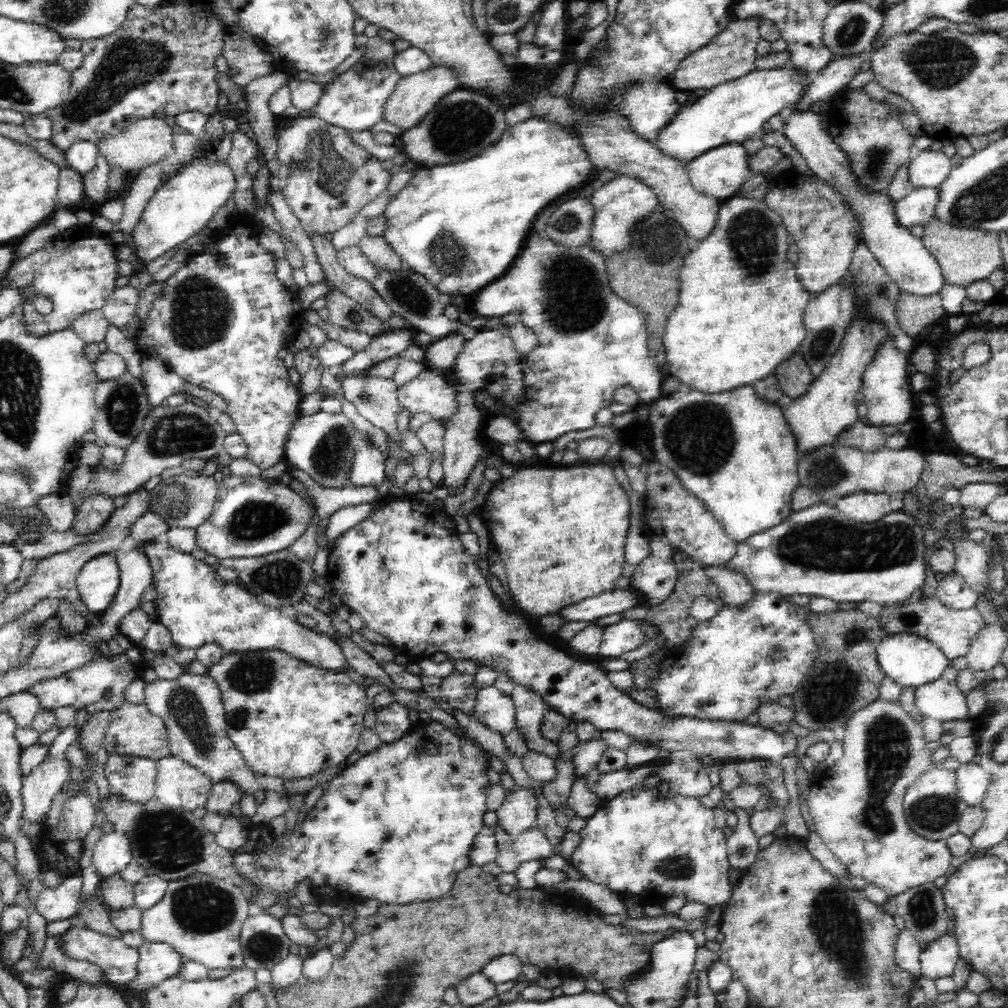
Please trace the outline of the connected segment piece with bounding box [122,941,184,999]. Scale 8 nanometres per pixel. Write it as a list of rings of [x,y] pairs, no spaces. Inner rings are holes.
[[[145,941],[137,949],[138,974],[134,980],[122,986],[126,999],[130,998],[130,994],[142,999],[144,989],[176,975],[184,959],[184,956],[178,954],[170,945],[160,942]]]

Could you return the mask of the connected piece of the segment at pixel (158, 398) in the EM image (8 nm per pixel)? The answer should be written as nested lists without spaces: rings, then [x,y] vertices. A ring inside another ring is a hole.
[[[144,355],[141,367],[148,402],[152,407],[158,407],[171,394],[186,392],[205,400],[208,406],[219,408],[226,413],[225,401],[222,398],[204,387],[193,386],[172,371],[162,359]]]

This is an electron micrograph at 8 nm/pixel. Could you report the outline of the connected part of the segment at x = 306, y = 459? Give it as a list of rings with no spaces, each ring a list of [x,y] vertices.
[[[318,411],[312,415],[298,417],[290,429],[285,444],[287,464],[299,468],[318,481],[322,488],[342,488],[345,486],[347,470],[352,464],[355,448],[369,440],[366,433],[358,432],[356,426],[342,412],[336,414]]]

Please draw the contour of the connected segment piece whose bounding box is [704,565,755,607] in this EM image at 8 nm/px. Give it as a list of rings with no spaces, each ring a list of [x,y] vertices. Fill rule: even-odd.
[[[716,565],[704,568],[708,578],[718,585],[719,596],[726,605],[743,607],[750,602],[753,597],[754,587],[747,582],[746,578],[741,578],[741,574],[735,574],[723,565]]]

